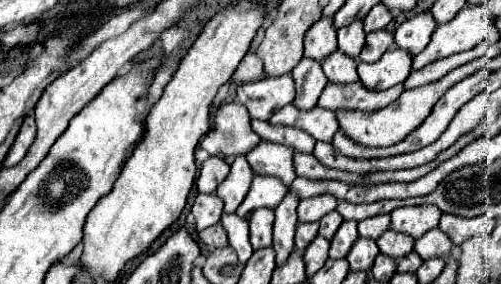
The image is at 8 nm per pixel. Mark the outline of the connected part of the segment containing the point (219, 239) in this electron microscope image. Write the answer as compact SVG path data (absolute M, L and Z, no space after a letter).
M215 223L215 225L207 227L207 229L203 229L203 231L199 233L199 241L201 241L203 247L207 247L207 249L221 249L221 247L227 247L227 245L229 245L229 243L227 243L227 233L225 233L225 229L221 227L221 223Z

